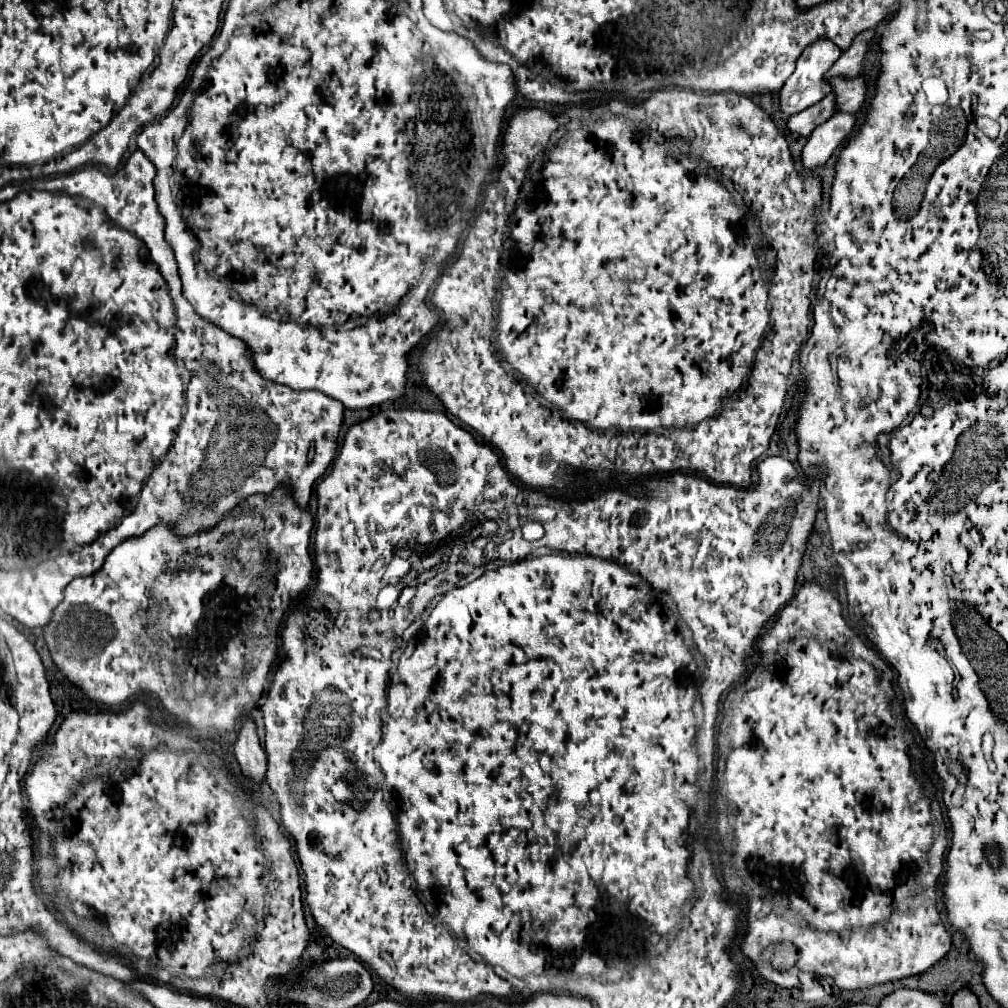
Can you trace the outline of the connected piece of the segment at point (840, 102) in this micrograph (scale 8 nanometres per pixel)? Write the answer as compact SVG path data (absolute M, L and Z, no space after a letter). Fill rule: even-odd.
M830 79L832 93L836 95L836 107L838 113L856 113L866 99L866 83L864 79Z

